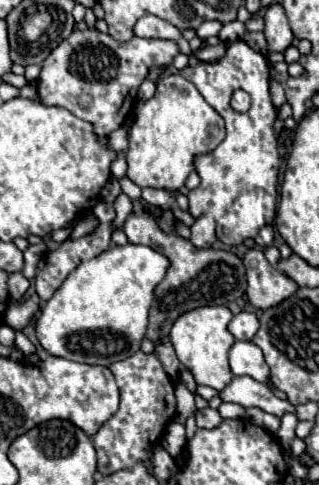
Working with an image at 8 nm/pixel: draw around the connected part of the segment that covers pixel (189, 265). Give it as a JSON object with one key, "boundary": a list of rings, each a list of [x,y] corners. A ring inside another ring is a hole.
{"boundary":[[[128,178],[120,179],[119,183],[122,185],[122,192],[132,200],[133,205],[132,213],[128,215],[128,219],[124,223],[124,233],[128,235],[128,241],[148,245],[148,247],[164,253],[170,259],[170,269],[168,269],[166,277],[162,279],[162,283],[156,287],[156,299],[150,309],[150,325],[148,325],[146,337],[156,343],[154,355],[160,359],[168,377],[176,383],[178,371],[180,371],[180,361],[172,349],[172,343],[170,343],[172,321],[176,321],[176,317],[180,317],[180,313],[192,311],[196,307],[226,305],[230,301],[240,299],[246,291],[246,269],[244,269],[242,259],[230,251],[196,249],[188,239],[184,239],[176,233],[164,233],[158,227],[158,223],[154,221],[154,217],[148,215],[148,211],[144,211],[144,207],[138,203],[141,197],[140,187]],[[160,339],[162,339],[162,343],[158,343]]]}

